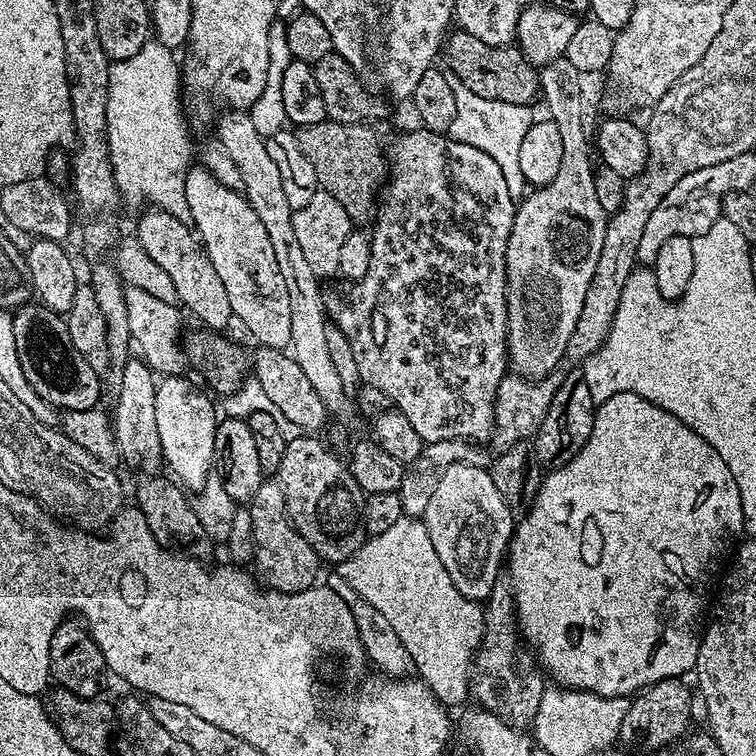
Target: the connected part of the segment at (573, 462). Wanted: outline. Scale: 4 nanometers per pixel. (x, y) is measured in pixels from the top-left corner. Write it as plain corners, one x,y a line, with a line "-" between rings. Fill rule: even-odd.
614,394
614,398
606,398
606,402
596,408
594,426
582,450
578,450
578,454
570,458
570,462
560,468
551,469
541,479
540,487
537,488
536,495
524,514
515,525
510,545
510,575
512,593
516,599
516,623
519,635
523,639
525,636
529,646
536,648
537,654
540,655
539,667
549,677
552,675
556,679
553,681
559,687
577,688
580,692
593,692
599,696
632,698
652,684
687,677
687,672
689,675
695,669
702,635
700,615
703,614
704,607
705,612
709,607
708,591
712,588
716,567
719,566
728,544
729,548
735,545
744,532
738,482
734,482
730,466
722,462
722,454
718,454
718,450
714,450
714,446
710,446
706,438
690,430
690,426
686,426
678,418
674,418
674,414
662,410
662,406
654,406
654,402
638,394

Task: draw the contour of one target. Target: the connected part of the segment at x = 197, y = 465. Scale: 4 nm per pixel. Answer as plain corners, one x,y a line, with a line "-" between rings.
182,374
165,375
156,385
154,404
163,461
175,472
173,475
179,483
187,489
194,489
194,492
203,489
211,475
215,461
218,423
214,404
208,396
210,394
197,384

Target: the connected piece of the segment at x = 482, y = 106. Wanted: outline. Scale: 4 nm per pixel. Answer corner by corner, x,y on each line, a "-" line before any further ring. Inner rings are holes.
460,86
456,88
456,117
447,131
447,135
458,142
469,143
494,158
506,178
507,189
514,198
523,197
526,192
522,170
518,166
518,149
522,146
522,138
526,138
526,130
530,130
534,123
534,116
528,111
529,105
482,98
469,88

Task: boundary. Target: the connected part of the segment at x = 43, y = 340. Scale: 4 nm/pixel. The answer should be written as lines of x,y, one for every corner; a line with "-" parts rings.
25,302
15,309
12,329
22,374
26,374
26,382
34,386
45,402
64,412
90,410
101,403
97,369
92,368
88,359
74,346
68,321
61,313
39,302

